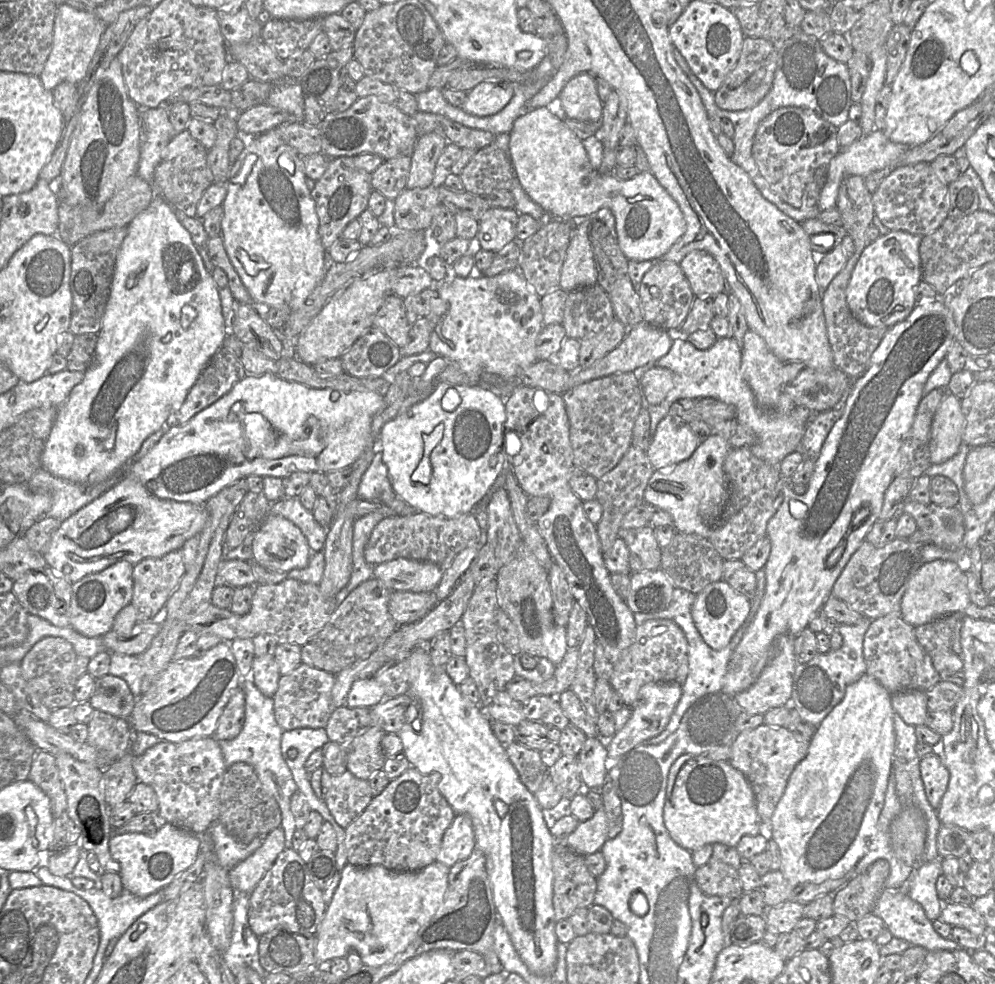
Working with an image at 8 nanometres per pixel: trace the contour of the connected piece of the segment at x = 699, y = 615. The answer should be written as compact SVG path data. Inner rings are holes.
M720 580L707 585L696 594L691 612L694 624L705 643L713 650L721 650L728 645L737 630L747 620L750 601L724 580Z

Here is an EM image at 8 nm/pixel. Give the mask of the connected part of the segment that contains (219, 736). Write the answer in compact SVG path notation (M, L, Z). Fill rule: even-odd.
M239 686L225 706L212 737L215 740L232 740L241 732L244 721L245 695L241 686Z

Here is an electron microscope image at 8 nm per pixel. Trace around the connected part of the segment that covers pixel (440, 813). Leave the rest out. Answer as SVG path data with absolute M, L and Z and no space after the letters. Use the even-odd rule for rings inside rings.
M408 767L399 777L391 780L385 789L378 795L374 796L362 814L354 820L350 825L345 828L345 850L347 856L347 863L356 866L371 866L371 865L382 865L385 868L394 871L418 871L428 866L429 864L436 861L441 841L445 830L449 827L455 817L450 804L443 797L443 795L437 789L437 786L433 783L431 778L427 775L421 774L415 767Z

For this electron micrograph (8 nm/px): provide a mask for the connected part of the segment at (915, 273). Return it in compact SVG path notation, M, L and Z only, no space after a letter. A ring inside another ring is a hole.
M891 230L864 248L846 288L848 307L862 323L872 327L891 327L909 316L916 305L915 288L921 281L921 239L921 235Z

